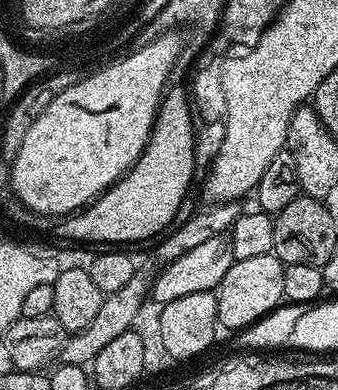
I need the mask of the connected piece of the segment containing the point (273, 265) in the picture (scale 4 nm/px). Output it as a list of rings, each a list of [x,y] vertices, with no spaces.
[[[275,254],[248,257],[246,261],[235,260],[229,273],[221,277],[215,291],[219,314],[218,326],[228,327],[234,333],[239,333],[244,328],[253,326],[257,320],[274,312],[284,302],[285,273],[283,268],[284,263]]]

